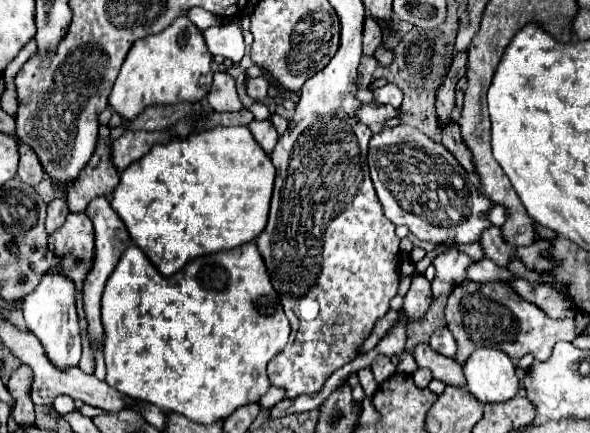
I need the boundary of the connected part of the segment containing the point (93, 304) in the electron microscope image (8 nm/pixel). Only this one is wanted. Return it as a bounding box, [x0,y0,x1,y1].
[84,196,132,350]

